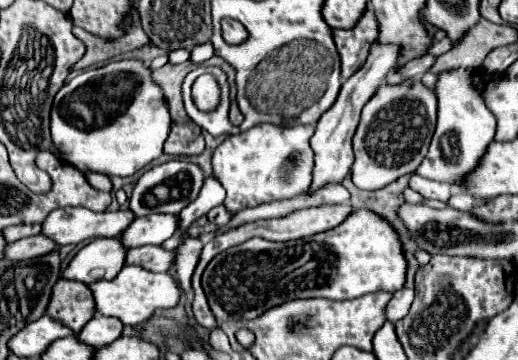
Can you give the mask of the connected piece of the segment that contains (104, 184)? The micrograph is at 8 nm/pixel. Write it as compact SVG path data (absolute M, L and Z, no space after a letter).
M88 173L86 179L88 179L88 183L90 183L94 189L98 189L98 191L112 191L112 181L110 181L108 177L104 177L104 175Z

